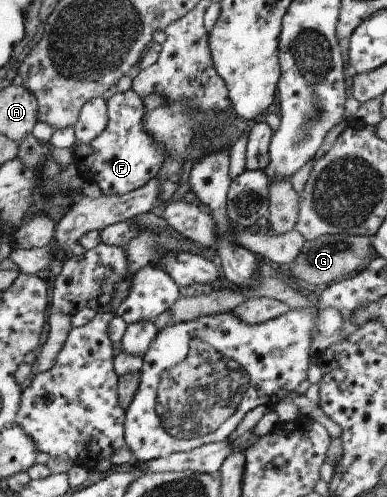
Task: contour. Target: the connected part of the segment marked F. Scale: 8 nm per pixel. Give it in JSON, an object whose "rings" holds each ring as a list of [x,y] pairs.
{"rings":[[[132,89],[113,94],[108,100],[107,113],[109,123],[105,131],[95,141],[75,146],[74,164],[84,180],[96,183],[103,194],[127,195],[145,187],[159,176],[167,157],[167,149],[145,131],[145,115],[148,110],[143,104],[143,98]]]}

